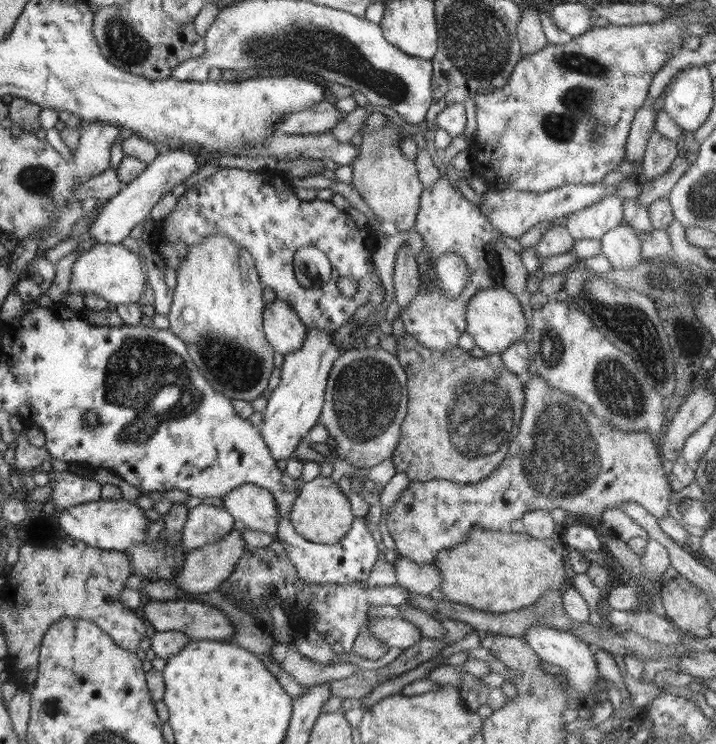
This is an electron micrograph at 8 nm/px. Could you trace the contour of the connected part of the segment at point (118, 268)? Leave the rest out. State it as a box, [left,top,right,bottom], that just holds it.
[70,243,146,304]

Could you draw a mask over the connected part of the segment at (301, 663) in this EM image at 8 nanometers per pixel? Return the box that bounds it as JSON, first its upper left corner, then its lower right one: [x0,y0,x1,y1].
[270,641,358,687]

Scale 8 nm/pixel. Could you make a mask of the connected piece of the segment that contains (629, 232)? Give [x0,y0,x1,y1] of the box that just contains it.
[600,223,642,273]

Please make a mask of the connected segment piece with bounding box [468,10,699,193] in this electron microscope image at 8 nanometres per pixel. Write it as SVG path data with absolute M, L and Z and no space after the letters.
M689 10L688 17L674 18L668 14L667 18L661 24L636 24L636 25L609 25L608 27L593 27L584 34L575 36L572 42L568 44L546 44L543 50L536 54L522 56L516 63L512 74L510 74L509 84L504 88L498 88L494 92L484 92L476 96L476 118L477 130L474 132L468 151L472 156L472 168L474 174L481 175L487 184L489 190L514 189L526 192L542 193L566 184L588 184L598 183L607 172L618 168L618 164L626 158L626 143L630 134L632 120L636 112L645 104L648 88L658 72L670 60L674 52L682 48L682 40L688 36L687 25L699 23L698 10Z

